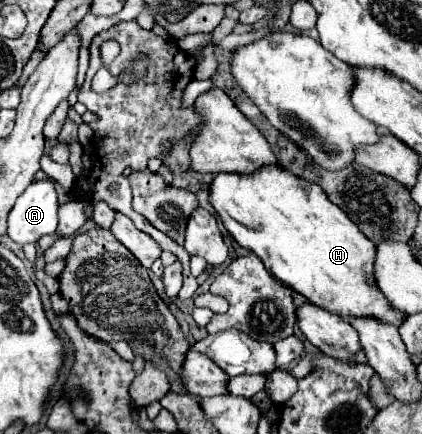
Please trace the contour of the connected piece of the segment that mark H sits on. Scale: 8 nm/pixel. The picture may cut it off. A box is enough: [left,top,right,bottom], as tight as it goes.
[210,166,406,326]

